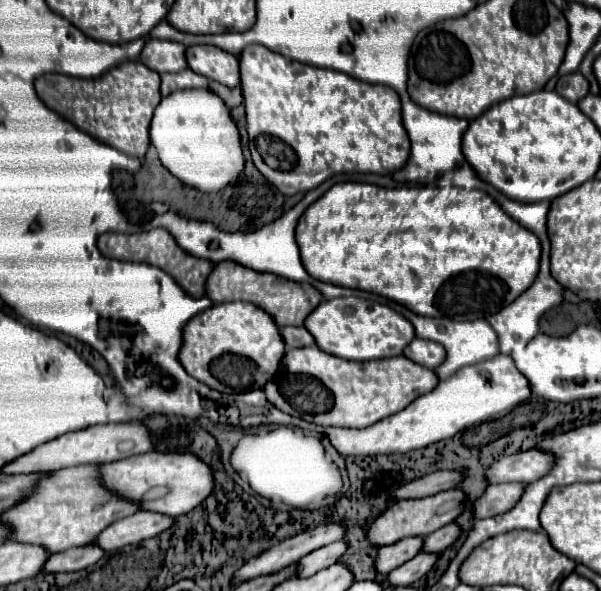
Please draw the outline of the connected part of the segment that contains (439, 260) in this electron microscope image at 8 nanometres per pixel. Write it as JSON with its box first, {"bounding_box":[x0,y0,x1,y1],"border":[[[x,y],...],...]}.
{"bounding_box":[296,182,542,320],"border":[[[340,182],[304,212],[296,230],[304,268],[312,278],[380,294],[420,316],[444,316],[450,320],[488,318],[512,304],[534,284],[542,256],[536,234],[512,220],[482,190],[382,188],[364,182]]]}

